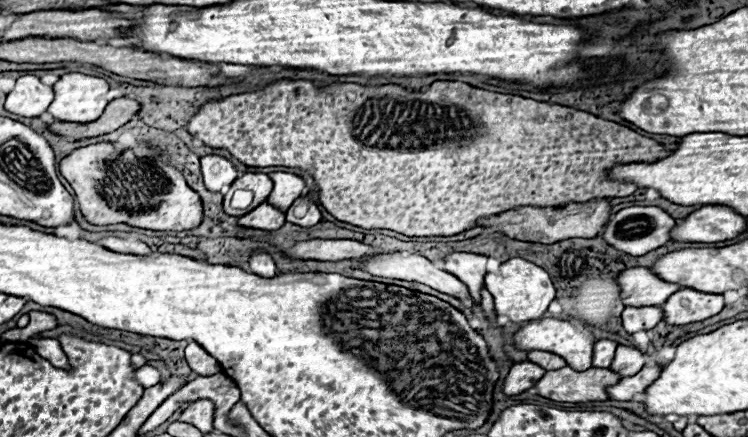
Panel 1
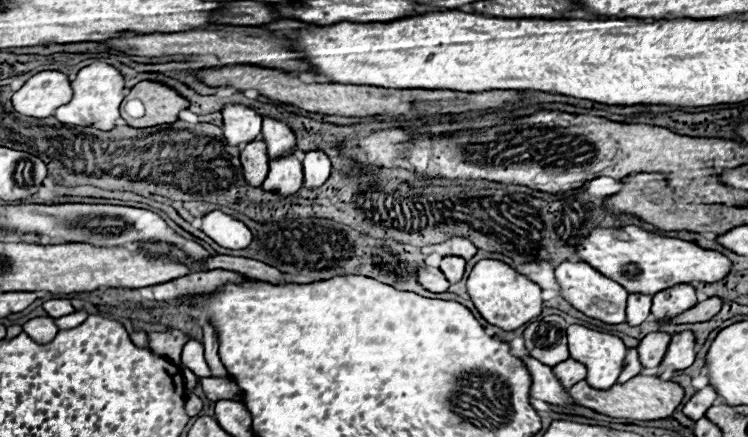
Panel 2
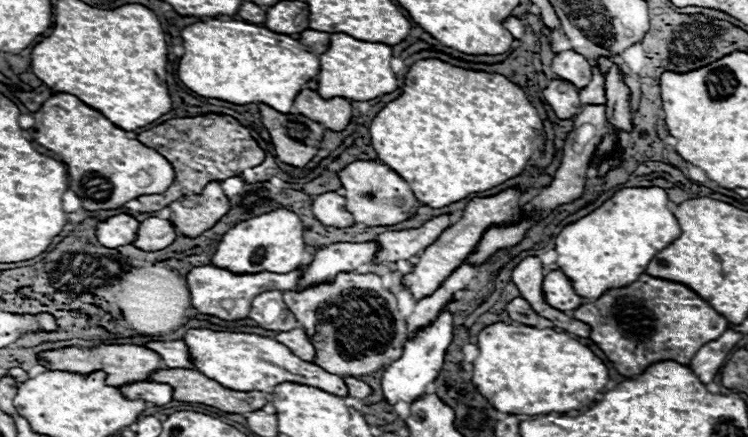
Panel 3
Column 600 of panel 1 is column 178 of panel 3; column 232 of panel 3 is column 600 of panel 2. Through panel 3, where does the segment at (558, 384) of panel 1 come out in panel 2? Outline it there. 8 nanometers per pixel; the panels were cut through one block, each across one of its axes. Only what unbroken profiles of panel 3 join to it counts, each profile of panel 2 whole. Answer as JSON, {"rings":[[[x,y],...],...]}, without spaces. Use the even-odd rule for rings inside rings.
{"rings":[[[644,374],[634,376],[626,384],[616,384],[610,390],[594,390],[582,380],[580,384],[572,386],[568,392],[572,400],[580,406],[586,406],[594,412],[600,412],[612,418],[630,418],[630,420],[664,420],[672,416],[672,412],[680,406],[684,398],[684,388],[680,384],[658,380],[658,378],[644,376]]]}

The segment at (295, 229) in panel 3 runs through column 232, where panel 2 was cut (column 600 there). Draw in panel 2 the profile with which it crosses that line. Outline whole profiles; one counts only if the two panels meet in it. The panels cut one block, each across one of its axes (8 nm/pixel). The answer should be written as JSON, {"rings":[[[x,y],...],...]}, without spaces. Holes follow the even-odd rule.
{"rings":[[[624,226],[620,230],[592,228],[592,232],[576,246],[576,254],[582,262],[592,264],[592,268],[622,284],[628,292],[644,292],[650,296],[676,284],[722,280],[732,266],[720,252],[702,250],[692,242],[666,238],[638,226]]]}

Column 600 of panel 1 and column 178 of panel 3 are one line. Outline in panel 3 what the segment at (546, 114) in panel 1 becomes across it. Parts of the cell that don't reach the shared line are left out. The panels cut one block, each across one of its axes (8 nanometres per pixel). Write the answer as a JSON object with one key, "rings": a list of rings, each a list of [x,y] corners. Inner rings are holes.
{"rings":[[[204,114],[196,118],[176,118],[168,120],[152,130],[146,130],[138,134],[138,140],[146,144],[148,148],[158,150],[176,170],[174,184],[158,194],[158,196],[142,196],[138,198],[142,202],[142,212],[156,212],[168,206],[170,202],[188,196],[188,194],[200,194],[208,182],[218,182],[230,176],[240,174],[246,168],[254,168],[264,162],[264,150],[256,144],[256,140],[250,136],[248,128],[244,128],[236,118],[226,114]],[[202,120],[210,120],[208,126],[202,126]]]}

